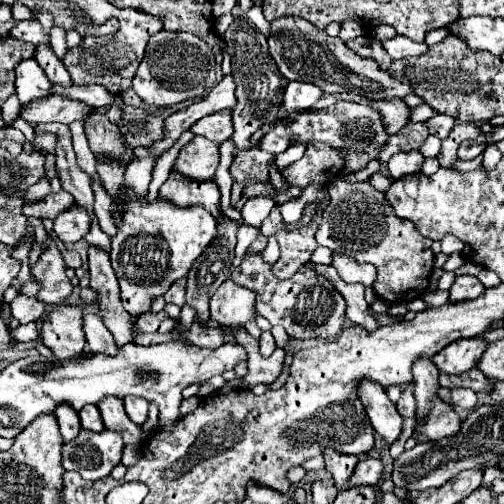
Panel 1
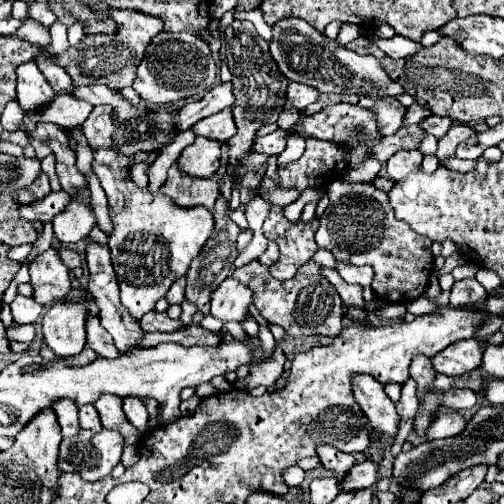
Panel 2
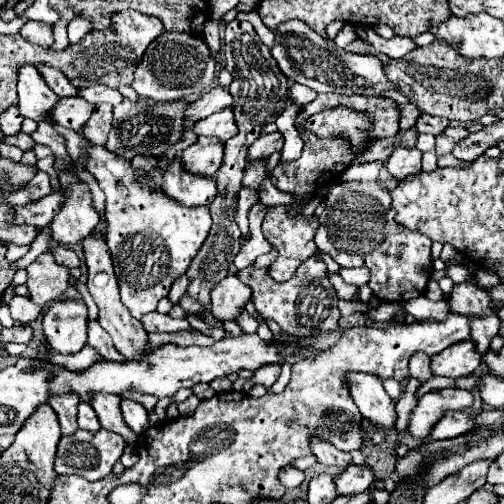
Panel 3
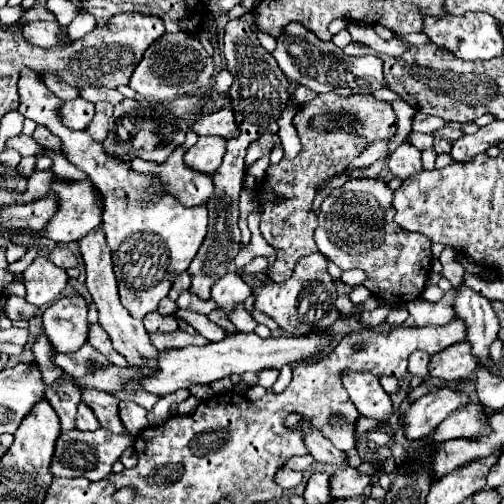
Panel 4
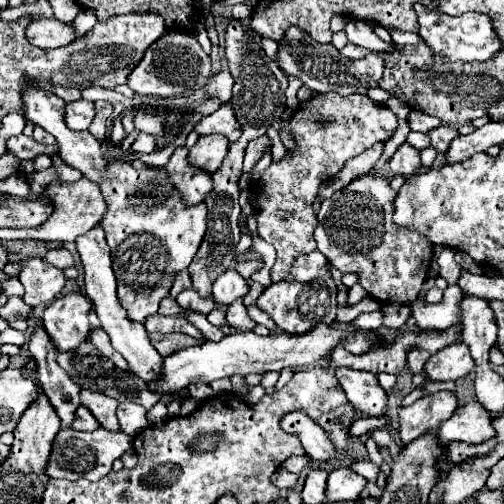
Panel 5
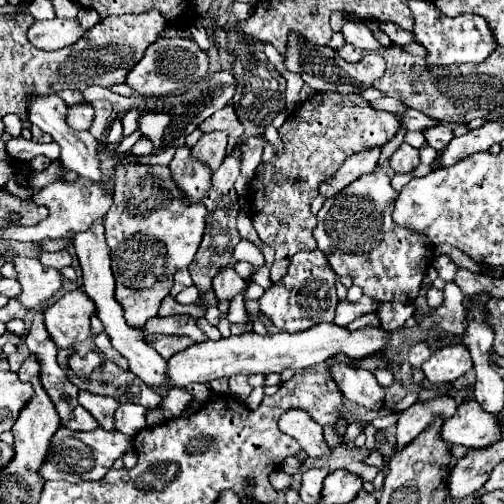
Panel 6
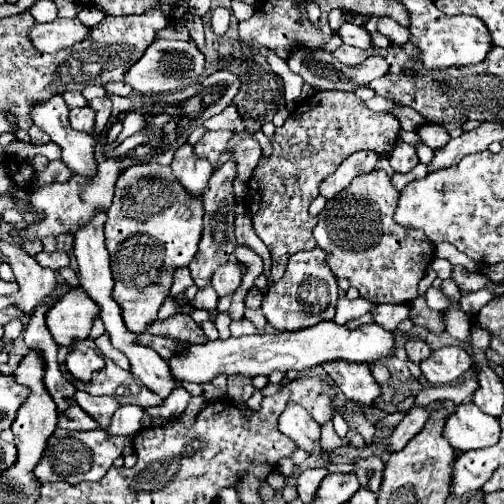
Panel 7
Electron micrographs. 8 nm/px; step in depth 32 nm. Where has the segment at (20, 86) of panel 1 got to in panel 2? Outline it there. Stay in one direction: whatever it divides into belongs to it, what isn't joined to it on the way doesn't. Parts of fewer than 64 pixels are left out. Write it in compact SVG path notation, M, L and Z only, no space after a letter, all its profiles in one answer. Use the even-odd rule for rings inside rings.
M36 64L18 66L18 104L26 116L36 114L56 98L56 92L46 82Z

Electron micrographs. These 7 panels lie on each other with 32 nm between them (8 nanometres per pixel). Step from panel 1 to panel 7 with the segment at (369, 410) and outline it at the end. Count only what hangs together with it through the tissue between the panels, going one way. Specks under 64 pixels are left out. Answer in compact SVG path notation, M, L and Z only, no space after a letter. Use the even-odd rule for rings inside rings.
M336 360L336 362L324 362L320 366L330 376L330 380L346 394L346 398L352 400L354 404L370 408L372 400L380 396L380 386L372 378L366 364Z

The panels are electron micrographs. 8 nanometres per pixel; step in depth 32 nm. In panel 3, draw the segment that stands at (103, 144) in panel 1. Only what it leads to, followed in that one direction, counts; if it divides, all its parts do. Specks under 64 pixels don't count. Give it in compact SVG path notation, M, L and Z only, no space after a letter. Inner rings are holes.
M96 104L92 120L88 120L82 132L92 140L92 144L106 144L110 130L112 130L112 106Z

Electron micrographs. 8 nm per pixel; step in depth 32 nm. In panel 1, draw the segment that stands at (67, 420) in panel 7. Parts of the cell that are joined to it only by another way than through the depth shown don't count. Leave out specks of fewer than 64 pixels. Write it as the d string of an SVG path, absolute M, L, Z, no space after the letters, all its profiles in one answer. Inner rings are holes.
M94 404L84 406L82 412L78 412L78 416L80 416L80 424L82 424L82 428L92 430L92 432L100 432L100 430L104 430L104 424L102 424L102 420L100 420L100 412L98 412L98 408L96 408Z

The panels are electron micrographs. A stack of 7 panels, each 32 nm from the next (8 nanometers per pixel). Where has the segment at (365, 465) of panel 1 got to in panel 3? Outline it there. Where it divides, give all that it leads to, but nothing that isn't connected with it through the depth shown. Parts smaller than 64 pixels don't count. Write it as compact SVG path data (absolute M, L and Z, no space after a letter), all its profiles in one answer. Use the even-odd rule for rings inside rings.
M348 466L334 478L334 484L338 496L356 496L360 492L366 492L374 484L374 472L372 468Z

